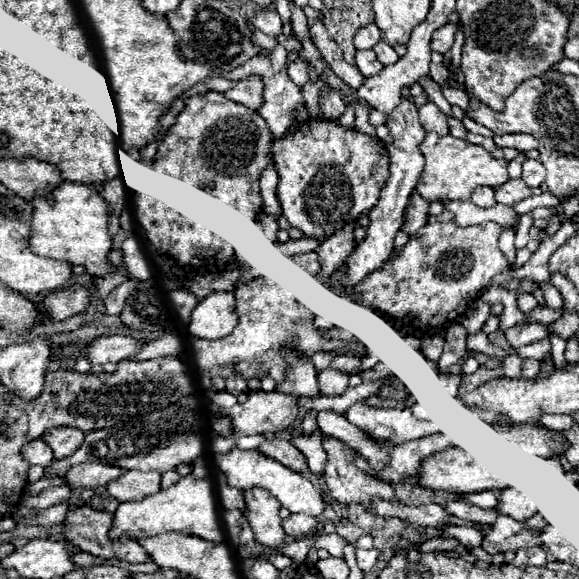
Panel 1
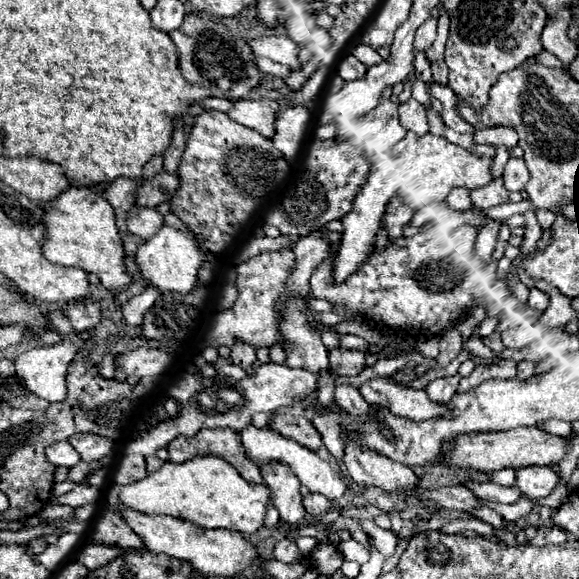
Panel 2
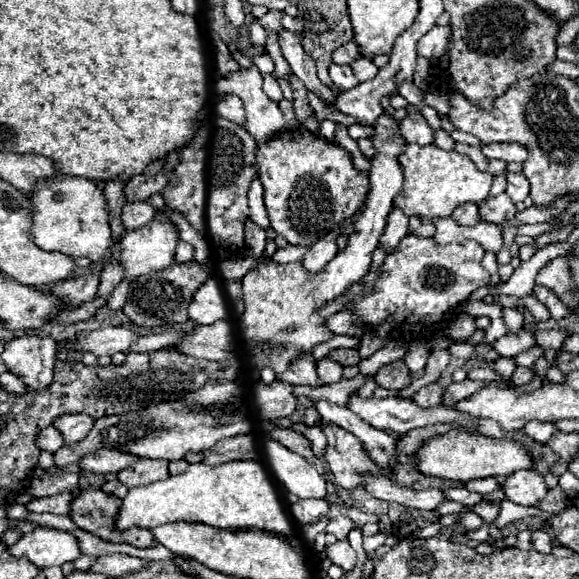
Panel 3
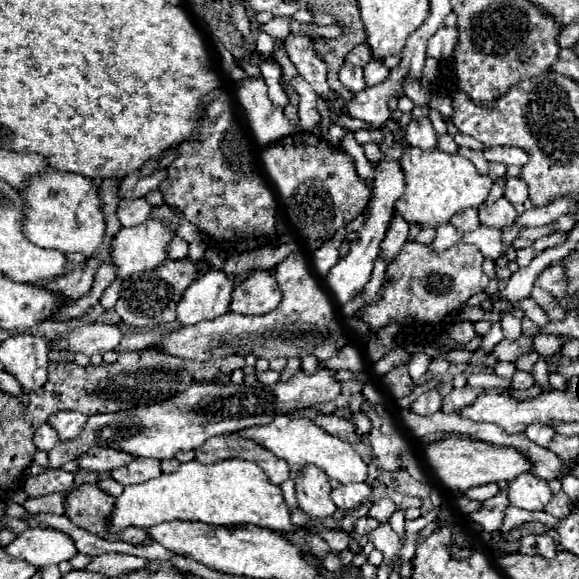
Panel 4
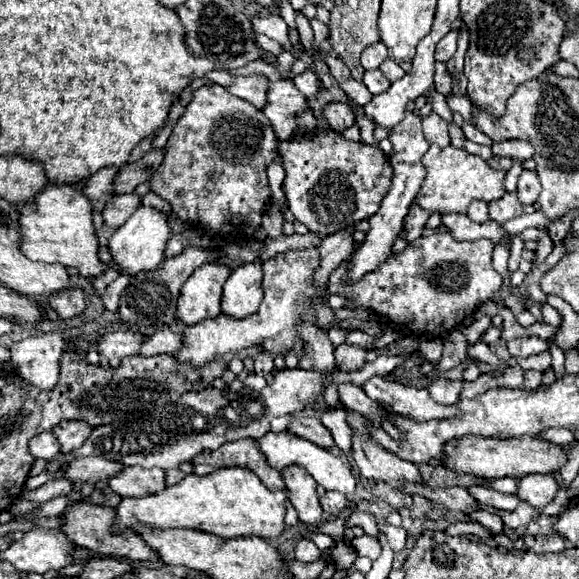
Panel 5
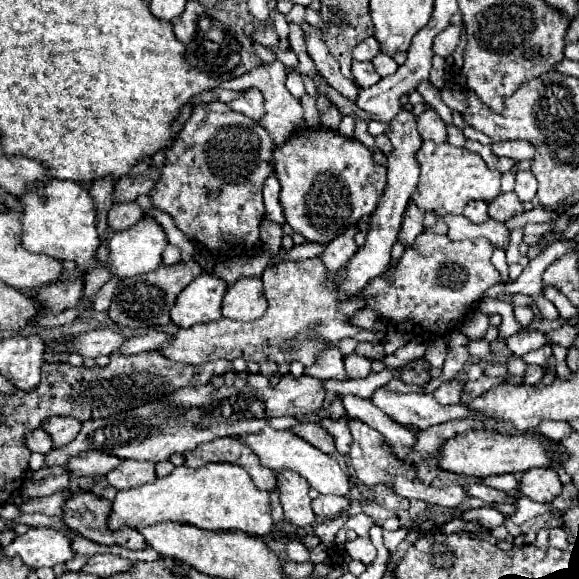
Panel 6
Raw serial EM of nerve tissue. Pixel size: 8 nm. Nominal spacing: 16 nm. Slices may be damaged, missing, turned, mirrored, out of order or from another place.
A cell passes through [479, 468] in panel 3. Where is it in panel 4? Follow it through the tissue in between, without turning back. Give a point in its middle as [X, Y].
[456, 464]

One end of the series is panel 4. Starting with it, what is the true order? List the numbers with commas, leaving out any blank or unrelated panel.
4, 3, 6, 1, 5, 2

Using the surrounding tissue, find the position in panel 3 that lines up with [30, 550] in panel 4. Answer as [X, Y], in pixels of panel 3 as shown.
[33, 552]

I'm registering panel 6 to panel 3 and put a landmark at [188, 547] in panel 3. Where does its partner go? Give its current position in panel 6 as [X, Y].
[176, 549]

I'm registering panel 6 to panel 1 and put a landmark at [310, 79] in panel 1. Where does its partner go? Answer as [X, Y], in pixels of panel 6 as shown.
[308, 92]

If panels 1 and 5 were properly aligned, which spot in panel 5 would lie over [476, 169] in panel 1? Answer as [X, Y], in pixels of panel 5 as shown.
[473, 183]

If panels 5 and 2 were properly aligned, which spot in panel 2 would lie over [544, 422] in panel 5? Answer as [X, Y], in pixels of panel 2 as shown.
[538, 412]

